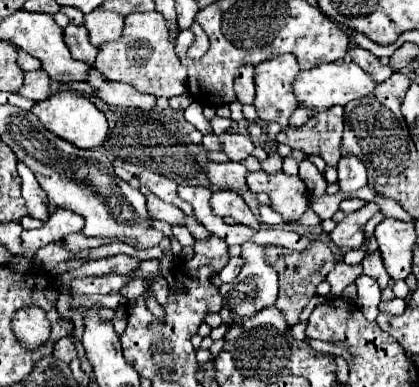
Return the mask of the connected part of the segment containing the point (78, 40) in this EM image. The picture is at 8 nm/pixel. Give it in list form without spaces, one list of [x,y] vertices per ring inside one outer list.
[[[68,24],[64,28],[64,42],[66,42],[72,58],[82,60],[82,62],[94,62],[96,60],[98,48],[92,46],[92,42],[88,38],[88,30],[84,26]]]

